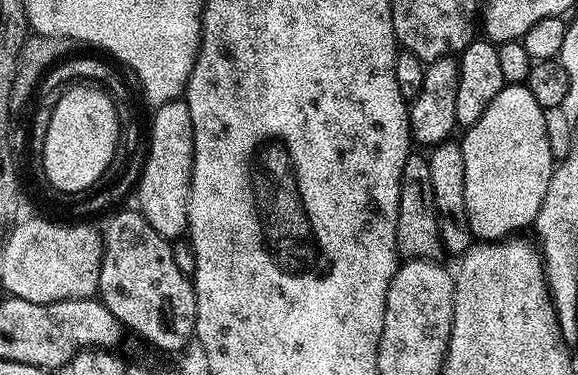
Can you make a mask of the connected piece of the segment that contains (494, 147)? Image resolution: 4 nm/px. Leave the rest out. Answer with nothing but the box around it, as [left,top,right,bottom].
[459,83,554,242]

